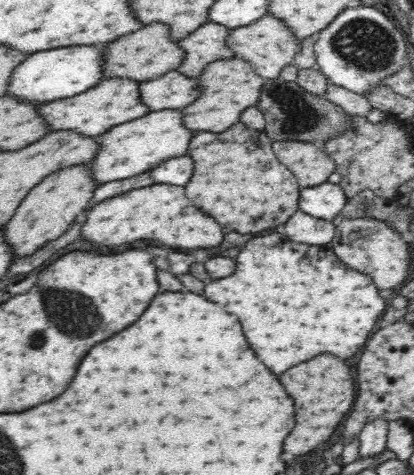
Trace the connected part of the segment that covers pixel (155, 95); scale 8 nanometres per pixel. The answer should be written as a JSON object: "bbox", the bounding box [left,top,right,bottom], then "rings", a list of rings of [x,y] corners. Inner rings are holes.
{"bbox":[140,69,202,112],"rings":[[[178,69],[140,83],[142,102],[151,112],[183,109],[202,94],[197,77],[187,77]]]}

